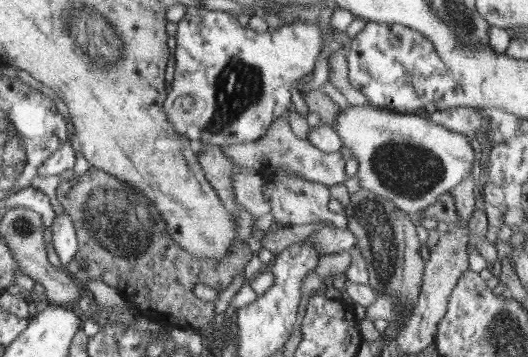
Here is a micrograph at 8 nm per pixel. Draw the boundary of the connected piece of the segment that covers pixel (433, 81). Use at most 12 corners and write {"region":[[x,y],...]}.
{"region":[[369,21],[347,52],[351,86],[397,113],[452,82],[432,41]]}

